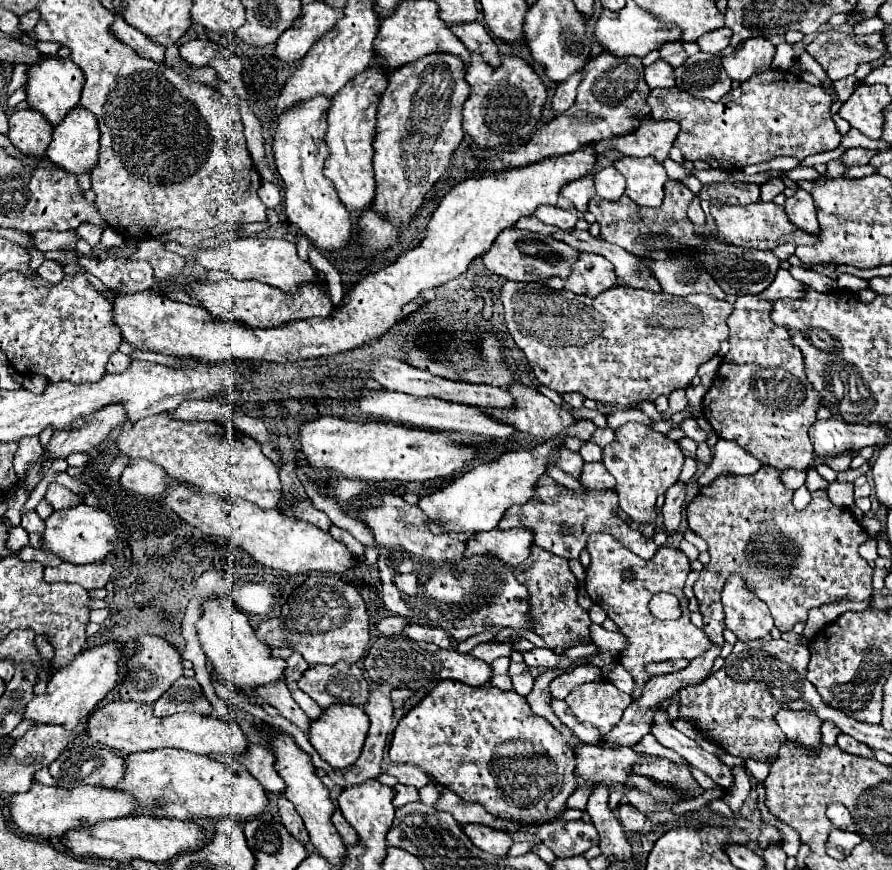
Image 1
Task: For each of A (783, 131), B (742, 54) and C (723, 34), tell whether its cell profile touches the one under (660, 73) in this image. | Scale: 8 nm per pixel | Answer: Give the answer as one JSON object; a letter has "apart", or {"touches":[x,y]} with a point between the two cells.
{"A":{"touches":[662,87]},"B":"apart","C":"apart"}

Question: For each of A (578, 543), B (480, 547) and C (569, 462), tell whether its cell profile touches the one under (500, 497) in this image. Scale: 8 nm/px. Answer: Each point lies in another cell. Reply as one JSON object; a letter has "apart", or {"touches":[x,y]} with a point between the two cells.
{"A":{"touches":[523,503]},"B":{"touches":[484,530]},"C":{"touches":[553,453]}}

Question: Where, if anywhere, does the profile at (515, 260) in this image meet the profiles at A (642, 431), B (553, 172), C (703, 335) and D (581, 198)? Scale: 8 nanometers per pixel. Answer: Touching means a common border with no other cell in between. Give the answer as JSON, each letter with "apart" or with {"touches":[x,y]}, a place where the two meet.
{"A":"apart","B":{"touches":[494,239]},"C":{"touches":[523,281]},"D":"apart"}

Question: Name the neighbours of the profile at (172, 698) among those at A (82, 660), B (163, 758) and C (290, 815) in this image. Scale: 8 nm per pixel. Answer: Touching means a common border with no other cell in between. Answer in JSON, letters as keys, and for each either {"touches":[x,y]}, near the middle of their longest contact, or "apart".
{"A":"apart","B":"apart","C":"apart"}

